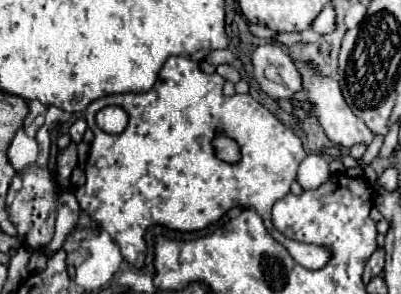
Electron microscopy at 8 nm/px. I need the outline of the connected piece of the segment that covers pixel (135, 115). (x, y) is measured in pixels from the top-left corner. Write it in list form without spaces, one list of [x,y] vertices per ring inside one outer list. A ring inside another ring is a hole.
[[[169,57],[151,91],[101,97],[87,107],[85,119],[91,131],[95,133],[95,139],[91,143],[89,159],[85,165],[87,183],[83,191],[75,193],[75,197],[81,209],[93,221],[103,231],[113,235],[113,241],[121,247],[123,259],[131,263],[133,267],[145,265],[145,257],[147,257],[145,233],[151,225],[163,225],[173,231],[193,233],[217,223],[231,207],[257,211],[269,235],[273,235],[273,239],[277,239],[299,265],[307,269],[321,269],[327,265],[331,257],[327,247],[285,239],[285,235],[281,235],[271,223],[273,203],[279,197],[285,197],[289,193],[291,183],[297,179],[297,167],[307,157],[303,149],[303,141],[291,129],[287,129],[269,109],[257,103],[249,93],[225,96],[221,75],[205,75],[199,69],[197,61],[191,61],[185,57]],[[107,105],[121,107],[129,117],[125,131],[119,135],[103,133],[95,125],[97,111]],[[219,131],[225,133],[229,139],[237,141],[241,149],[241,159],[237,163],[225,163],[215,155],[215,149],[211,143]]]

